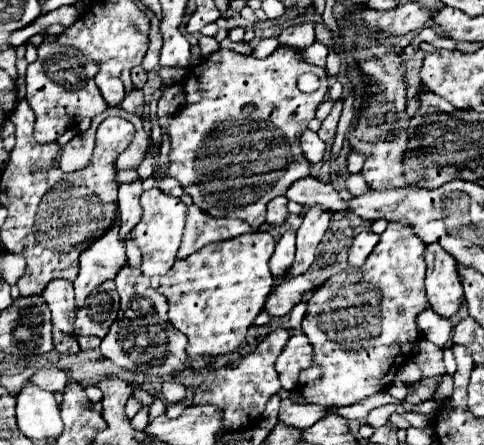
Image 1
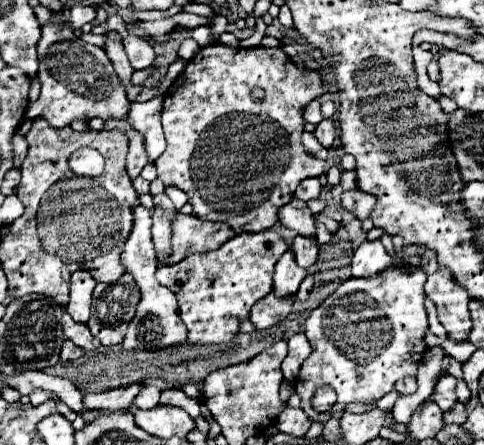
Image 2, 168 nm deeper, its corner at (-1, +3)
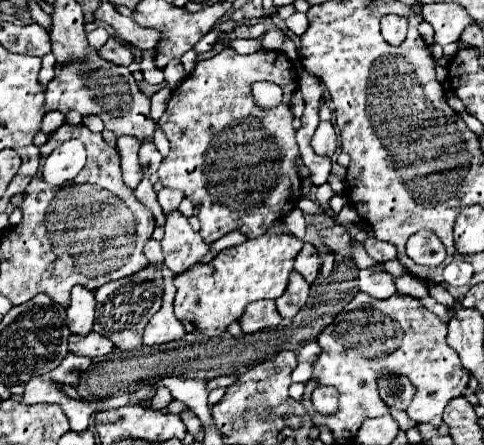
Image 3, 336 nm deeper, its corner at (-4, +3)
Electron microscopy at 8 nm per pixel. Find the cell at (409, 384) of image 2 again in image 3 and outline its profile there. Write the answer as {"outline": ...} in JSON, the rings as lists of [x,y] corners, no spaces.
{"outline":[[[378,376],[378,390],[384,404],[396,410],[406,410],[414,398],[414,388],[406,376]]]}

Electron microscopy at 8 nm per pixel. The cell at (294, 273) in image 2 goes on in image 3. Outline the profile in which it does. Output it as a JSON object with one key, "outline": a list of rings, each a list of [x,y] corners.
{"outline":[[[292,272],[290,284],[288,284],[288,292],[284,292],[284,296],[276,298],[276,310],[280,312],[280,316],[282,318],[296,316],[296,312],[308,300],[308,290],[310,290],[310,284],[298,272]]]}

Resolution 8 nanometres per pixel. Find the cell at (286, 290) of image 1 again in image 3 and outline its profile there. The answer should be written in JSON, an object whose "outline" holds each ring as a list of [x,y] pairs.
{"outline":[[[258,300],[248,304],[244,314],[240,316],[242,332],[258,332],[270,326],[278,326],[282,316],[274,308],[274,300]]]}

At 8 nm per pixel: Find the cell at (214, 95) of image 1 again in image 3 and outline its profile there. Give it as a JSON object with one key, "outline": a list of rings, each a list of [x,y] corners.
{"outline":[[[226,48],[218,56],[198,62],[194,72],[186,76],[186,80],[182,80],[180,86],[172,92],[168,108],[158,120],[158,126],[170,142],[170,154],[164,158],[158,170],[160,184],[182,190],[194,204],[194,212],[202,224],[200,236],[206,244],[212,244],[220,236],[234,230],[240,230],[248,238],[262,236],[276,220],[282,220],[288,212],[292,212],[302,196],[302,178],[298,174],[300,152],[296,144],[296,130],[292,126],[294,116],[290,112],[290,98],[296,90],[296,76],[284,72],[276,74],[274,84],[282,88],[284,100],[274,108],[260,108],[254,102],[250,90],[250,84],[256,80],[270,82],[270,62],[292,64],[282,52],[258,50],[254,54],[240,56],[234,48]]]}

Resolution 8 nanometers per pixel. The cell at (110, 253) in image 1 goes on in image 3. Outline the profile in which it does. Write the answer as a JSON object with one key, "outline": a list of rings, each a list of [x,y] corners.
{"outline":[[[78,286],[76,290],[72,290],[72,302],[66,308],[68,328],[72,334],[88,336],[92,332],[94,306],[96,306],[96,300],[90,290],[86,290],[84,286]]]}

